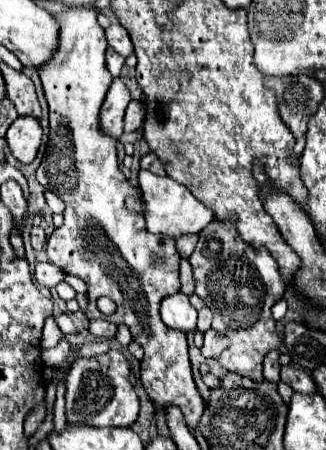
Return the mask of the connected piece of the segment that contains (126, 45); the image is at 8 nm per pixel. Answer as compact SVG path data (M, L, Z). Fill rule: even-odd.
M112 23L112 25L106 29L106 41L108 41L108 45L110 45L116 53L120 53L122 57L128 57L128 55L134 51L132 41L130 41L130 37L128 37L128 31L126 31L120 23Z

